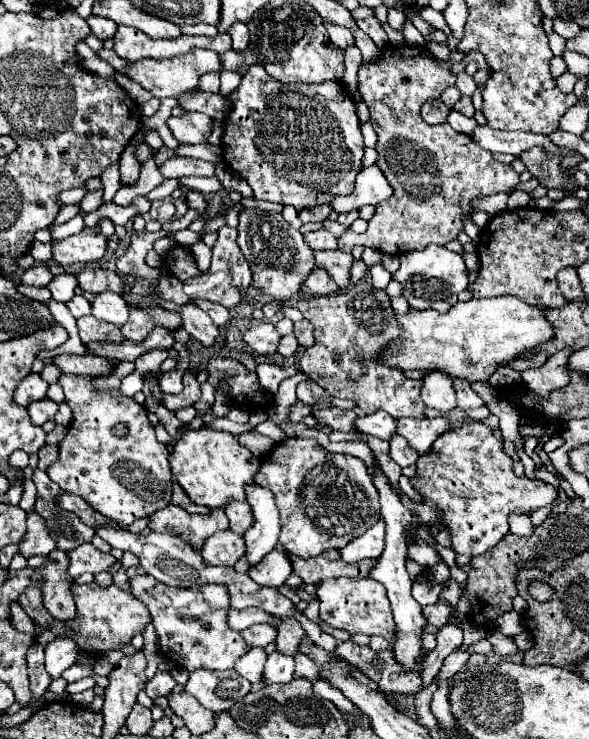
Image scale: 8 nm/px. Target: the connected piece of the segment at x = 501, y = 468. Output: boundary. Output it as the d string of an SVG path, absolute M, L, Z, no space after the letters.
M470 423L462 425L460 429L448 431L438 441L434 441L434 449L430 451L430 457L420 457L416 461L418 477L412 479L412 485L424 495L426 503L434 503L444 511L444 521L450 529L452 549L456 553L474 557L486 553L490 547L494 547L506 533L508 533L508 515L510 513L532 513L552 501L556 501L558 493L550 483L544 481L530 481L520 479L512 473L512 459L504 453L502 441L498 441L490 427L484 423Z

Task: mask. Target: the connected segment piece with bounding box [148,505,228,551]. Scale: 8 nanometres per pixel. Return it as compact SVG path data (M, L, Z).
M166 505L148 517L148 529L182 537L192 549L202 551L204 541L220 529L228 529L228 517L222 509L212 509L208 515L192 515L182 507Z

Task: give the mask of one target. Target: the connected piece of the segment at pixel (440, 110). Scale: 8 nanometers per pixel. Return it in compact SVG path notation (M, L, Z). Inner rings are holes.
M430 99L422 105L422 119L426 119L426 123L430 123L430 125L444 123L448 113L450 113L450 109L440 99Z

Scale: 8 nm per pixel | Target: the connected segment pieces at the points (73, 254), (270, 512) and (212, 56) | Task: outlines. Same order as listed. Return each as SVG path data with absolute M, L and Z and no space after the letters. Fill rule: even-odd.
M84 227L80 233L52 239L52 257L60 265L72 263L92 263L106 253L106 237L96 229Z
M250 485L246 501L252 507L254 513L254 525L250 531L244 533L246 539L246 561L250 565L260 563L260 559L270 553L278 545L278 535L280 535L280 519L278 519L278 509L274 503L274 495L260 487L260 485Z
M194 49L194 53L188 53L186 57L174 57L174 59L142 59L142 61L136 61L134 65L128 65L126 67L126 61L120 59L114 51L104 51L104 57L106 61L120 73L128 75L132 81L140 83L144 89L148 89L154 97L180 97L184 93L198 93L198 81L204 73L210 73L210 71L222 71L222 61L218 57L216 51L206 51L206 49Z

